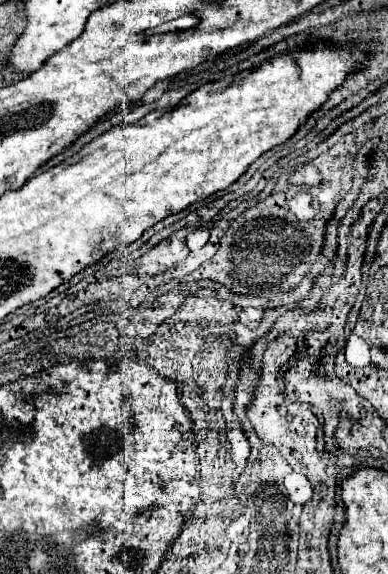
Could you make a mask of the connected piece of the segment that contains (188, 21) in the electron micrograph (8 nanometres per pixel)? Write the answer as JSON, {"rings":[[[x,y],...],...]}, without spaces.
{"rings":[[[182,16],[182,18],[176,18],[172,22],[166,22],[166,24],[160,24],[158,28],[152,28],[152,30],[164,30],[164,32],[174,32],[174,30],[188,30],[188,28],[194,28],[198,24],[198,18],[196,16]]]}

